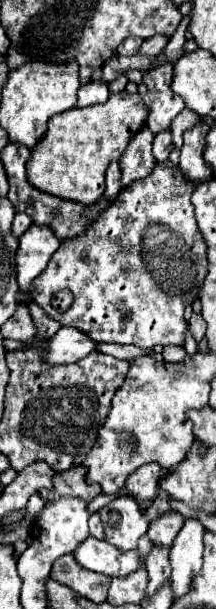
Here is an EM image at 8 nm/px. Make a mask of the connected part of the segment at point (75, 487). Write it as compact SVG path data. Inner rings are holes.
M77 465L77 467L71 467L67 471L53 475L51 499L59 499L59 497L69 495L69 497L85 499L89 503L99 491L101 491L101 487L85 481L85 465Z

